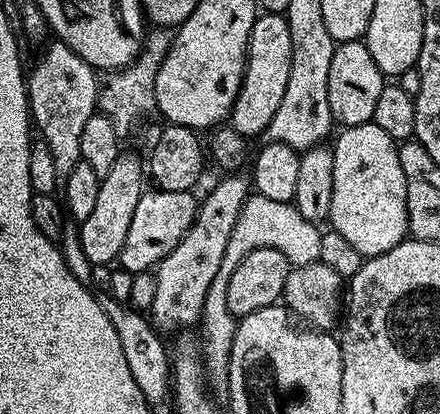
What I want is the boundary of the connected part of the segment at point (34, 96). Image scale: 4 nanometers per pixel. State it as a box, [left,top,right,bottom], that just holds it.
[27,40,97,180]

